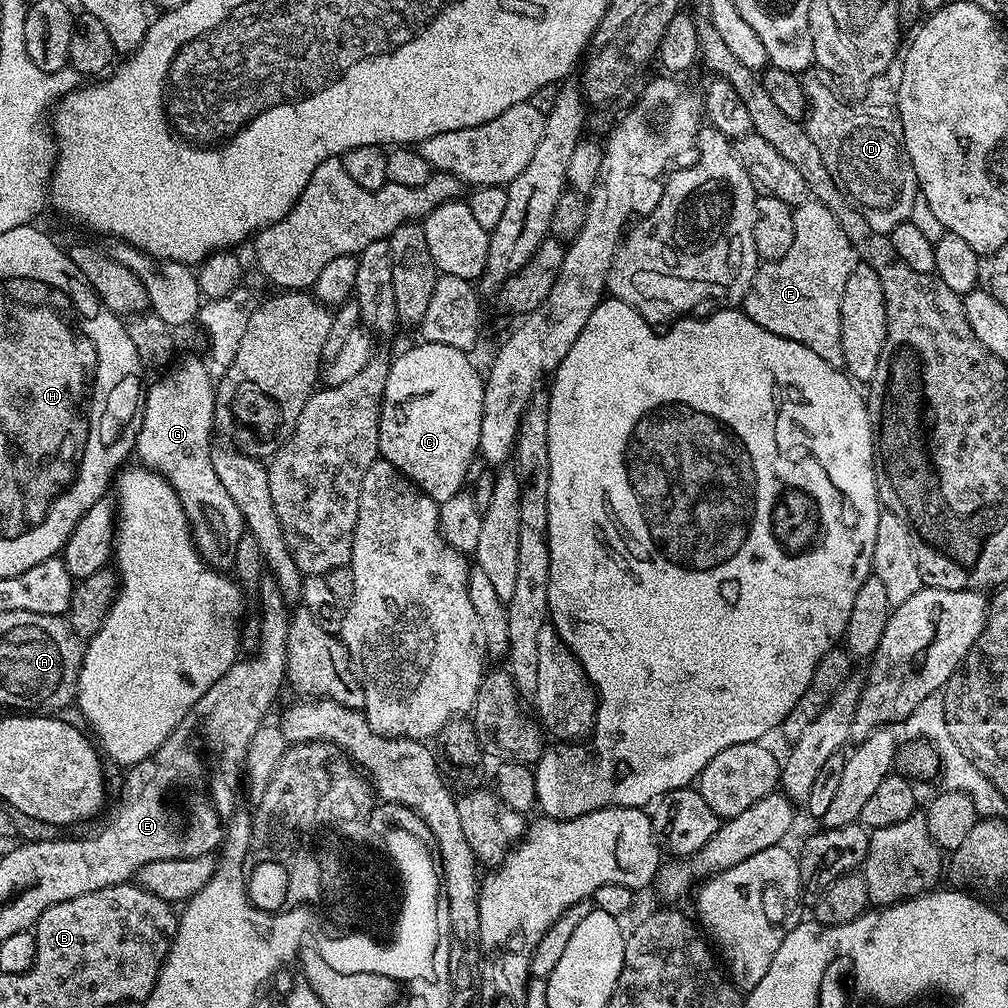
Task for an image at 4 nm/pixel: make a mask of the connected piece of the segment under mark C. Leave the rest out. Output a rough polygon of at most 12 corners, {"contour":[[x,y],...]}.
{"contour":[[454,346],[388,365],[380,456],[437,505],[480,451],[484,376]]}

